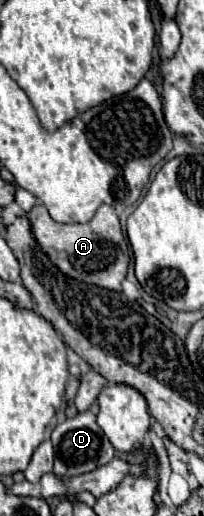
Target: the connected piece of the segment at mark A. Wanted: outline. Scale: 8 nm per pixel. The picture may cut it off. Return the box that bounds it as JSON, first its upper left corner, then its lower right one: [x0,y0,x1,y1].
[28,202,128,292]

